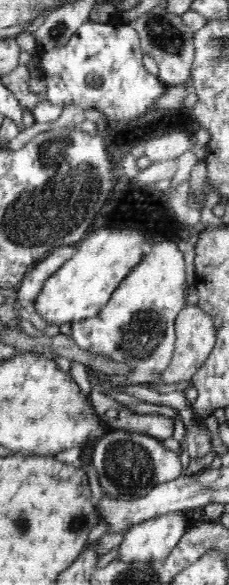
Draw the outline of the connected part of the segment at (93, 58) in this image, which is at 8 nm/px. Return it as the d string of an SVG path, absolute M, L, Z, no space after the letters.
M115 17L104 24L92 22L88 18L65 46L38 51L38 76L47 81L47 99L53 105L62 108L78 105L85 110L96 109L101 112L104 122L130 122L149 110L156 109L157 100L161 98L161 94L165 94L166 89L166 85L143 66L143 55L139 34L129 17Z

